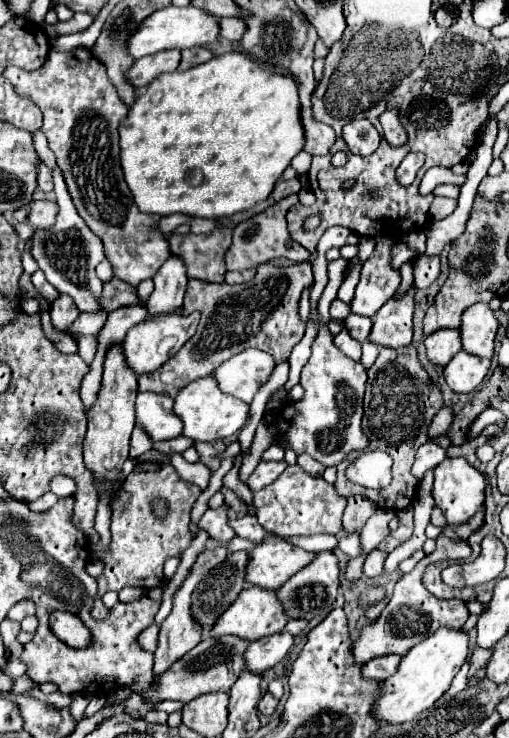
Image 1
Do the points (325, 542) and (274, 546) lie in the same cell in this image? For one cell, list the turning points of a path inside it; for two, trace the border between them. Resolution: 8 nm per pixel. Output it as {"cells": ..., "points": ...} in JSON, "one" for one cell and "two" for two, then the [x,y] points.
{"cells":"two","points":[[285,538],[288,542],[308,552],[315,552],[317,554]]}

